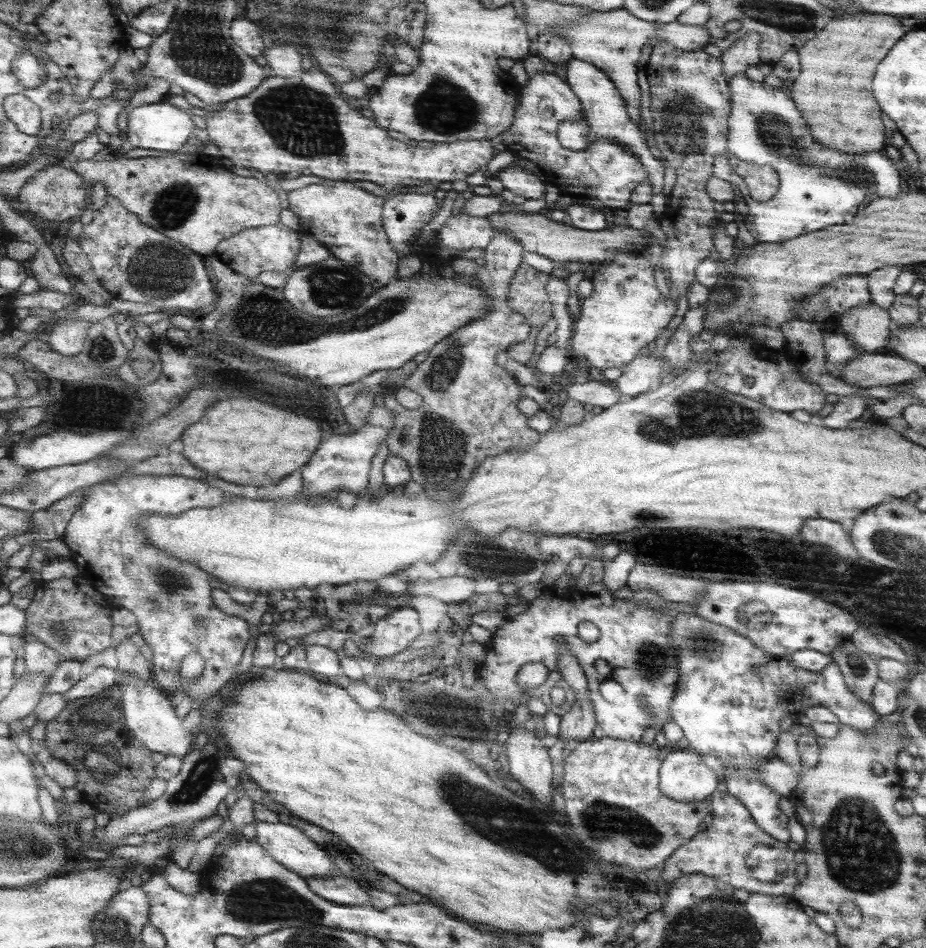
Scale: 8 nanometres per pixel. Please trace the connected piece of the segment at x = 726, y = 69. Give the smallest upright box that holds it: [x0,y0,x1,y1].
[719,32,759,80]

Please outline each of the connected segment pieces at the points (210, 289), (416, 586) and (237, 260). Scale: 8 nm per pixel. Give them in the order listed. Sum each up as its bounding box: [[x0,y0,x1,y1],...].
[[78,195,220,311],[407,576,474,604],[215,223,302,280]]

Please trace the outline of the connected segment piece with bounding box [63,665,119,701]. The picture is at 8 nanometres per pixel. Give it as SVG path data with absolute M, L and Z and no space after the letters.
M101 665L91 674L83 677L74 688L71 688L63 696L69 701L74 701L79 698L102 694L104 691L118 684L119 676L115 668Z

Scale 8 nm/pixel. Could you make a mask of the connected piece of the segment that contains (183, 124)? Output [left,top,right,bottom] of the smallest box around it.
[124,99,195,153]

